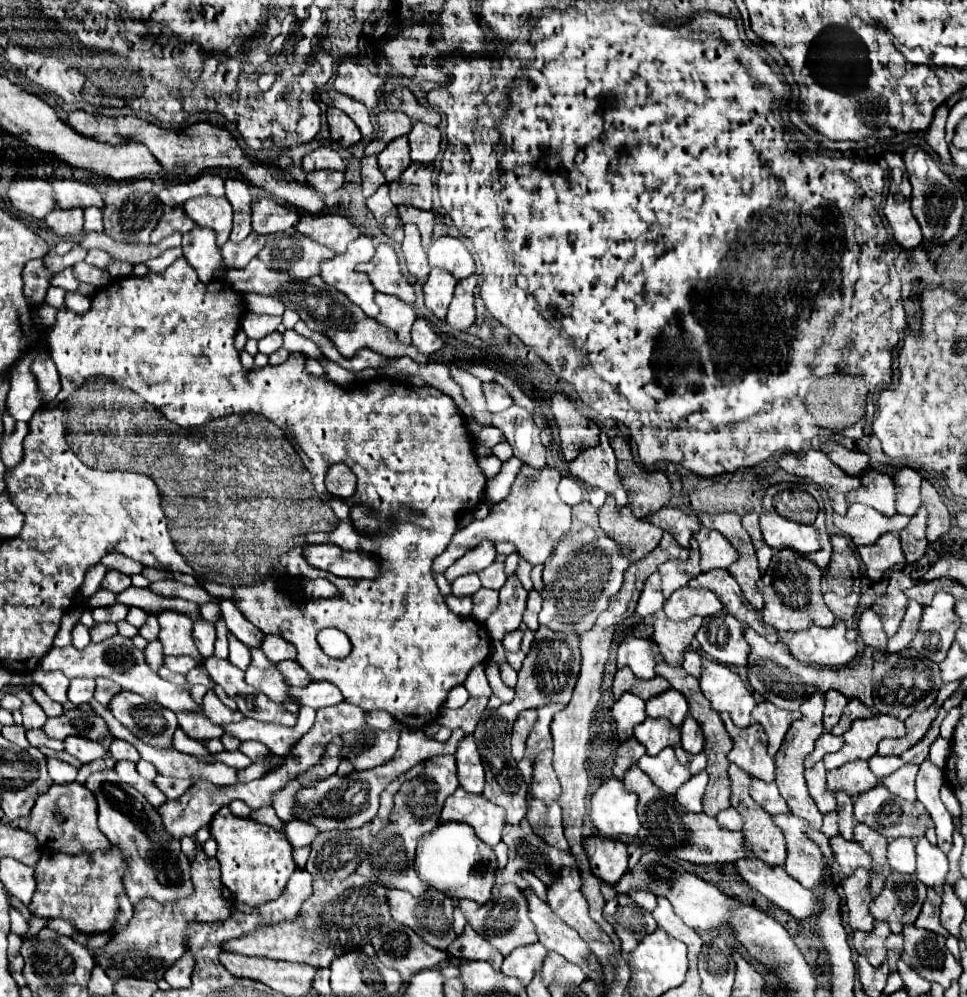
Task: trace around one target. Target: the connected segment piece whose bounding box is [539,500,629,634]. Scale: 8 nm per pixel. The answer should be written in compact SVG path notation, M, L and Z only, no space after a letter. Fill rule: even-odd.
M587 500L573 506L573 524L573 530L579 530L579 552L547 560L543 568L545 588L541 594L543 610L539 614L539 622L557 632L583 634L595 624L597 616L607 610L609 596L619 592L629 560L621 554L621 546L605 536L605 532L597 526L597 510Z

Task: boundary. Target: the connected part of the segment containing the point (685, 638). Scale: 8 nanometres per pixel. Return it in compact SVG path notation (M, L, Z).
M663 612L655 614L653 638L667 664L673 664L673 666L681 664L685 648L695 638L697 628L701 628L701 622L703 622L703 618L699 618L699 616L695 616L691 620L683 620L683 622L673 622L673 620L665 618Z

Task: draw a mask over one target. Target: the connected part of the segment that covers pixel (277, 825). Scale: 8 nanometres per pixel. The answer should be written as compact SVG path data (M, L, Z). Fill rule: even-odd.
M265 806L265 808L259 808L259 810L251 812L249 818L255 820L255 822L261 822L261 824L267 824L267 826L271 826L275 830L283 830L285 828L285 824L277 818L277 814L275 814L275 810L271 806Z

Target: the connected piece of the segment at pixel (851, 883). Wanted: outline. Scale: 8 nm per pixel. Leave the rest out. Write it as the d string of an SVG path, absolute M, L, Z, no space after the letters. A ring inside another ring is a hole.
M859 868L841 882L845 890L845 904L849 908L849 926L853 930L869 932L873 930L873 916L869 912L871 892L869 892L869 870Z

